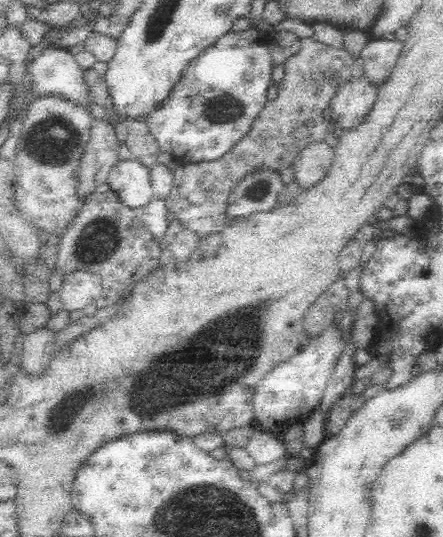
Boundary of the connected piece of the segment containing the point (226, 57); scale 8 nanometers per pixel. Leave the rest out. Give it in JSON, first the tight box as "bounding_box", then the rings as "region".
{"bounding_box":[144,30,275,163],"region":[[[230,30],[225,33],[217,43],[190,60],[188,67],[181,71],[180,79],[170,89],[168,97],[156,103],[152,111],[148,111],[144,118],[162,152],[182,157],[186,163],[214,161],[227,154],[236,142],[251,133],[256,118],[268,103],[266,94],[274,83],[272,67],[275,64],[272,63],[268,45],[248,35],[250,33],[244,31]]]}

